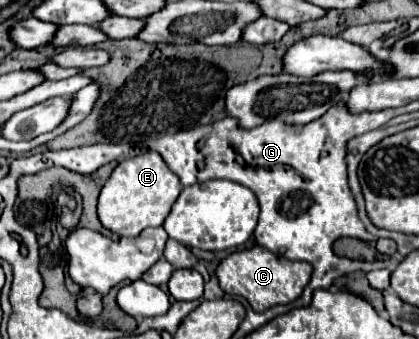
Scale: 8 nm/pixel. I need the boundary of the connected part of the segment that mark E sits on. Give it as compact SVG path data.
M146 152L122 160L106 180L98 198L98 218L104 228L120 236L136 236L148 226L162 226L172 204L182 192L182 184L156 152Z

